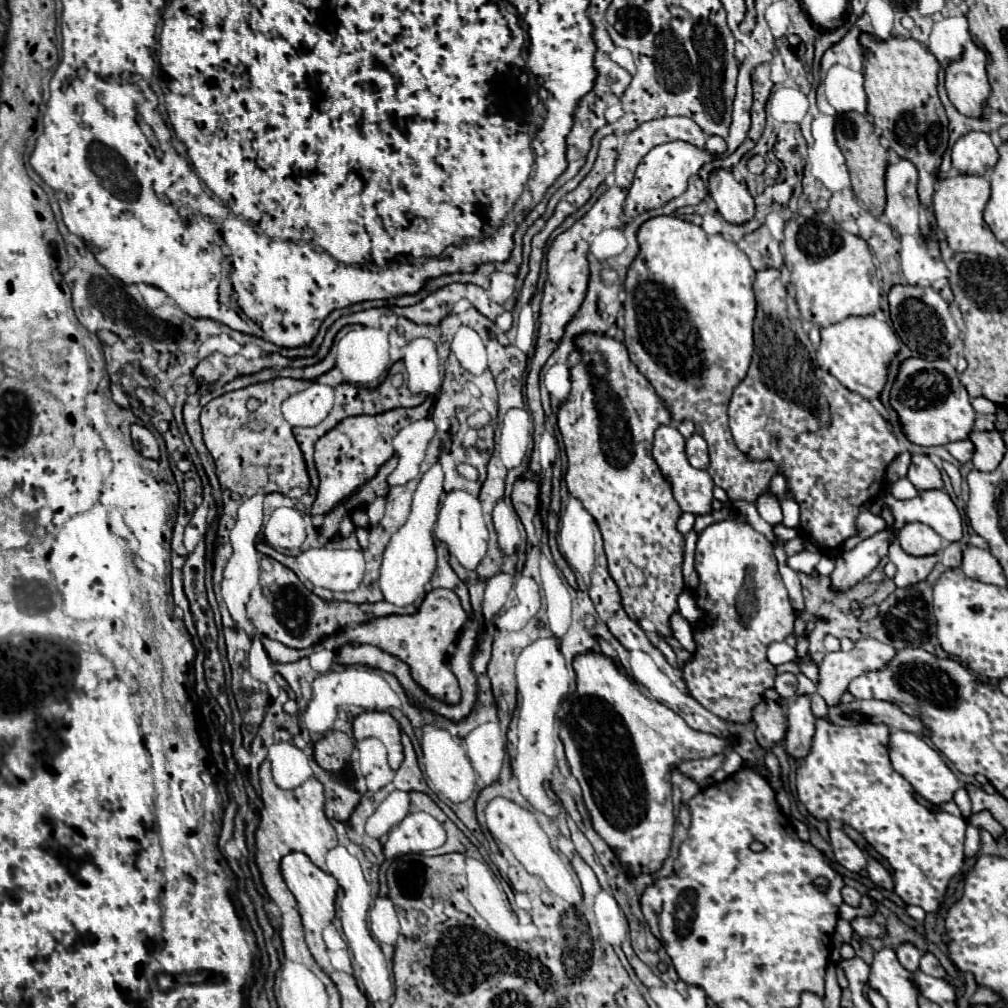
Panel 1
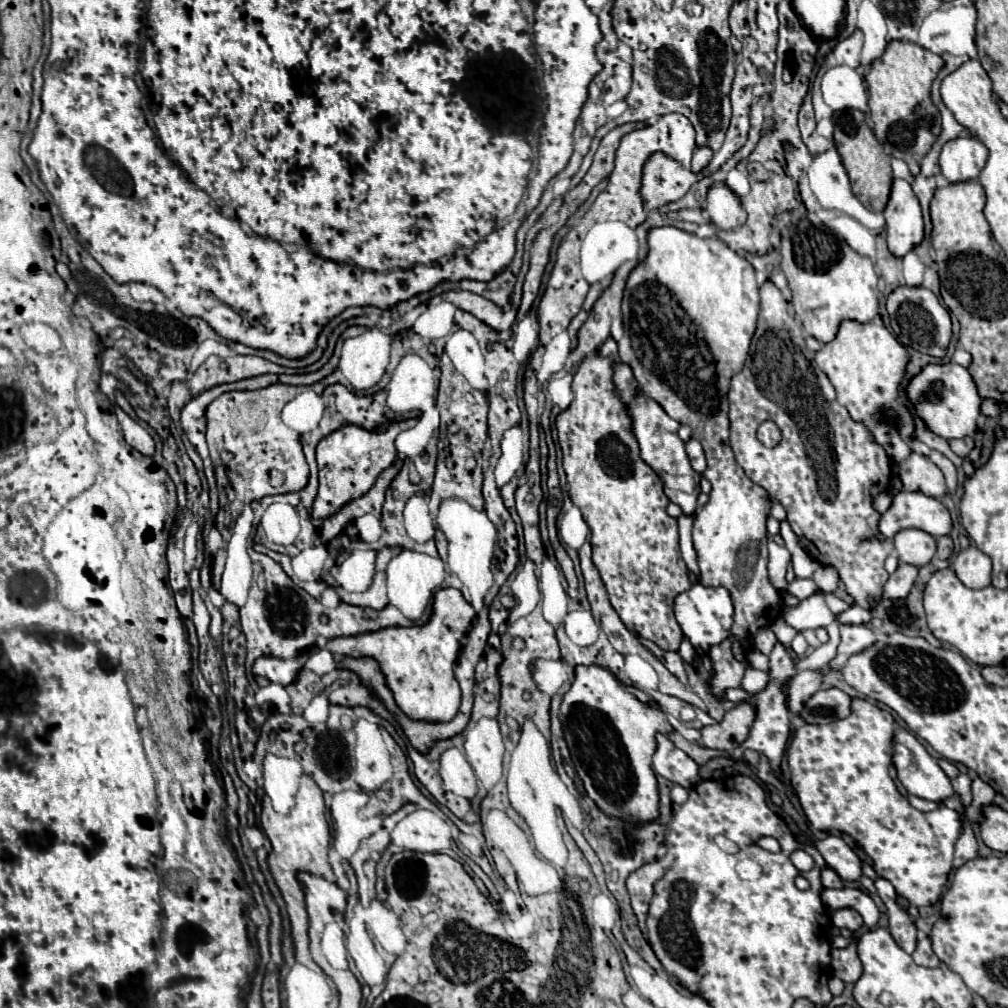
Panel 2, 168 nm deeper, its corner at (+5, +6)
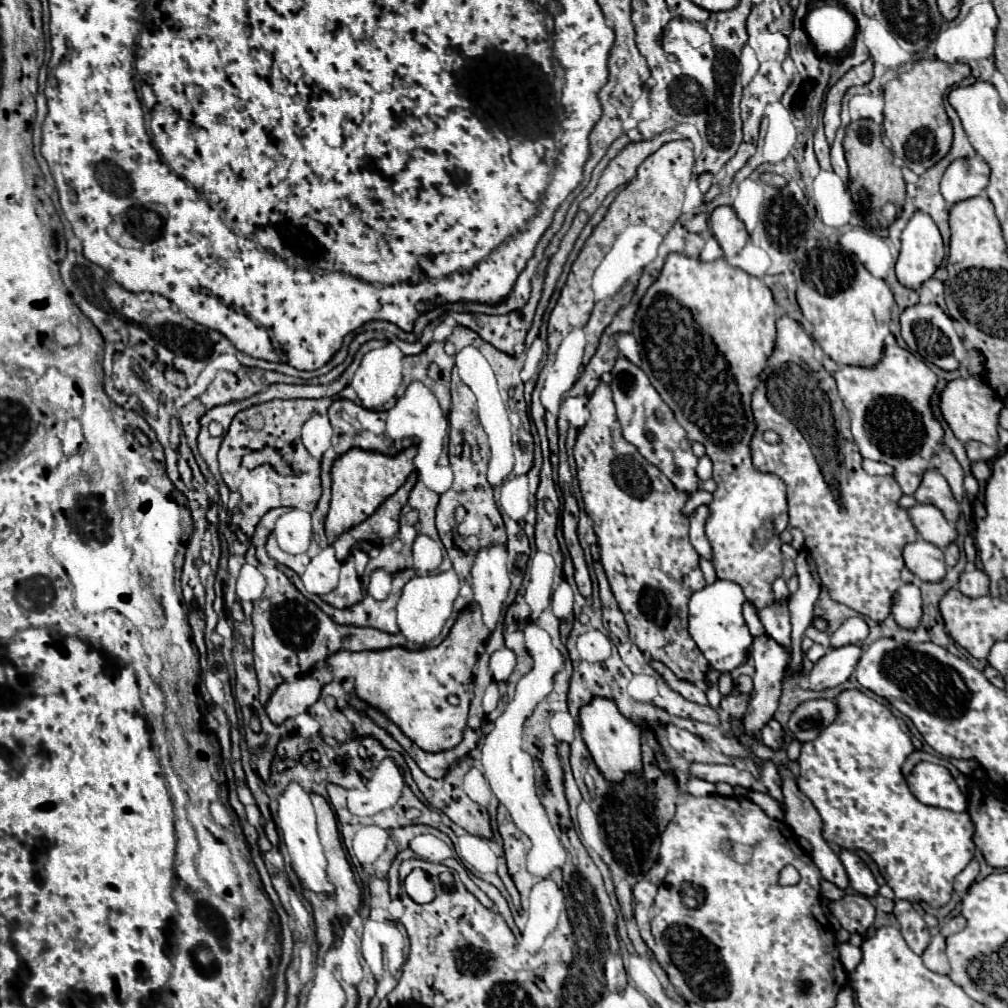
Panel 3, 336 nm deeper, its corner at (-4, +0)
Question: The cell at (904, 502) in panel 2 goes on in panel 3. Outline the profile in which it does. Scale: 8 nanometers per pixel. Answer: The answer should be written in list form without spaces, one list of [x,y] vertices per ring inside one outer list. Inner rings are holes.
[[[915,505],[909,509],[911,521],[915,525],[915,529],[919,531],[919,535],[937,545],[939,549],[945,549],[949,543],[953,543],[957,539],[957,531],[955,525],[949,523],[943,513],[933,507],[933,505]]]

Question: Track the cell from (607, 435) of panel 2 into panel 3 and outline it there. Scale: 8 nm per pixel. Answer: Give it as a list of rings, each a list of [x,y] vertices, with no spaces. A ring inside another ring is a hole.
[[[601,383],[595,389],[587,409],[591,417],[579,431],[573,449],[577,461],[577,477],[585,501],[585,511],[593,519],[593,531],[597,535],[603,569],[619,609],[625,615],[631,639],[643,653],[649,653],[653,661],[663,661],[679,679],[691,683],[707,683],[709,663],[687,631],[689,597],[707,585],[699,567],[699,555],[689,543],[689,519],[683,515],[689,493],[675,489],[675,485],[655,465],[647,463],[643,455],[623,439],[619,419],[615,415],[615,403],[611,399],[611,389],[607,385]]]

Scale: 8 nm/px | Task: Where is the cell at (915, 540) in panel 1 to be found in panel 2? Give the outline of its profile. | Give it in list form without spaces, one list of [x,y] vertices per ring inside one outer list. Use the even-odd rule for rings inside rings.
[[[902,529],[902,533],[896,533],[892,543],[900,555],[900,561],[916,567],[926,565],[936,555],[936,539],[920,529]]]

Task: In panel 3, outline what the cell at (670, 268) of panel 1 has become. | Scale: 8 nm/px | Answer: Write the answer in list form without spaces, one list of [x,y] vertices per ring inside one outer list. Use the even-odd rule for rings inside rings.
[[[671,253],[659,279],[641,299],[633,325],[633,335],[641,347],[645,375],[671,407],[677,423],[687,431],[687,439],[705,445],[707,457],[713,461],[713,479],[717,489],[709,503],[707,537],[715,553],[713,567],[717,577],[739,583],[745,597],[757,609],[775,601],[771,583],[781,577],[783,567],[779,535],[789,525],[785,483],[777,475],[755,471],[749,449],[755,433],[751,395],[755,387],[759,387],[759,375],[767,367],[767,359],[775,347],[775,323],[775,301],[761,279],[731,267],[727,259],[705,263],[701,259]]]

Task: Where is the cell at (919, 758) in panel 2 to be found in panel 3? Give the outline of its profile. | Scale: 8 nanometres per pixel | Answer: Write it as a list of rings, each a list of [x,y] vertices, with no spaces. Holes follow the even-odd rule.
[[[917,763],[907,777],[911,793],[925,805],[949,809],[961,813],[967,809],[967,797],[959,791],[953,775],[947,767],[935,763]]]

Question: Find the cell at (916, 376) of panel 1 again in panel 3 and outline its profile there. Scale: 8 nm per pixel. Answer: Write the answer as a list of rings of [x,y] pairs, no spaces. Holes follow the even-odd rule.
[[[975,377],[951,381],[945,387],[945,391],[941,393],[943,417],[947,419],[955,437],[963,443],[973,439],[973,441],[979,441],[985,445],[997,445],[997,441],[999,441],[997,427],[999,427],[999,411],[1001,409],[1003,409],[1003,401],[999,399],[999,395],[995,395],[995,391],[991,387],[987,387],[985,381],[975,379]]]

